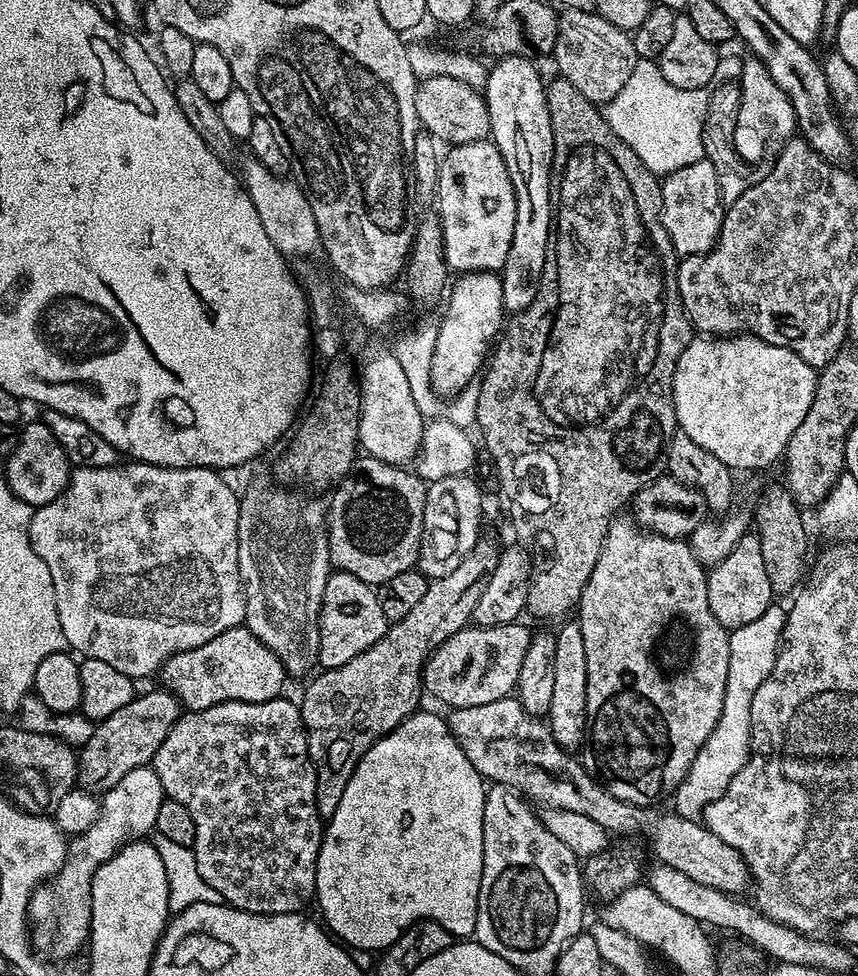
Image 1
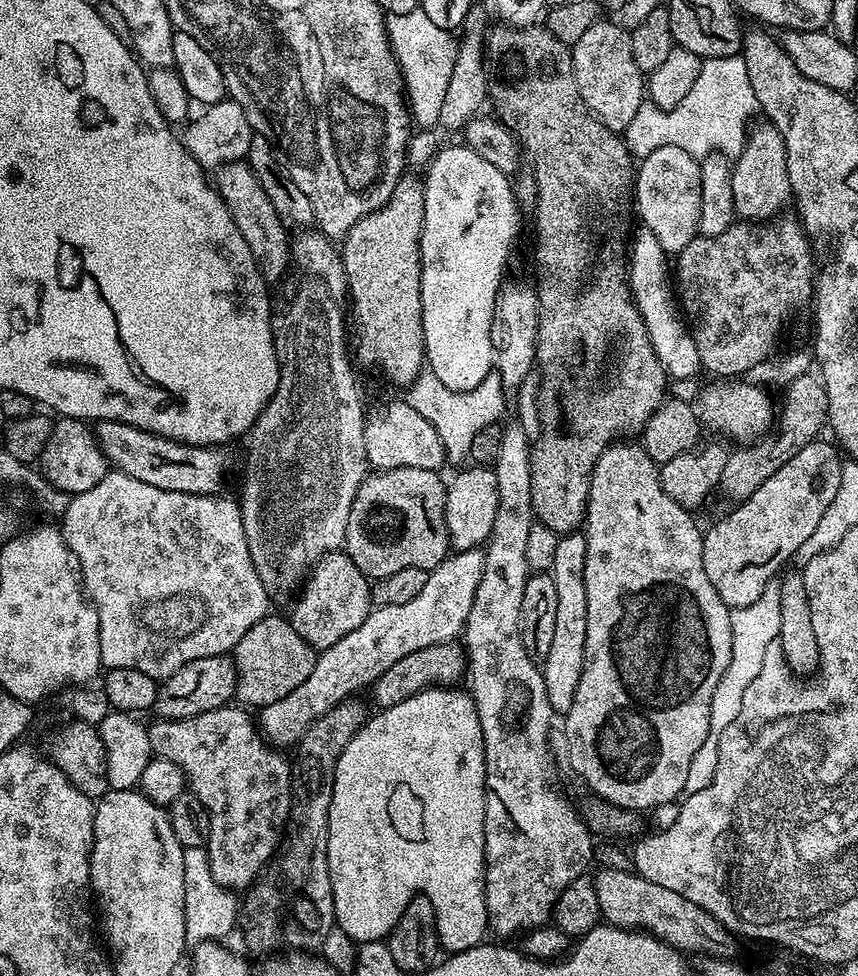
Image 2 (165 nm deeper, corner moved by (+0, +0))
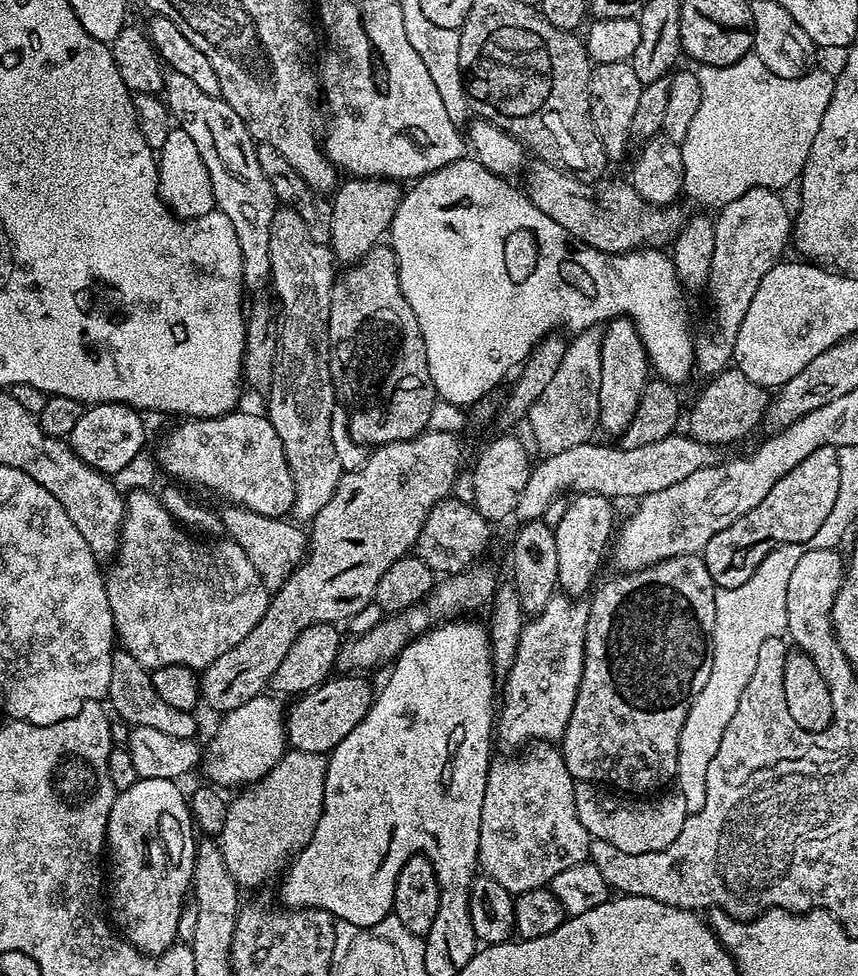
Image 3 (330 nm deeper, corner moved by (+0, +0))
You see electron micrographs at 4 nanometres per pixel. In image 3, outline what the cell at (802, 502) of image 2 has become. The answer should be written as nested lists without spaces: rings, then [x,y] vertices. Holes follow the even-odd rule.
[[[834,448],[814,450],[810,458],[802,458],[790,474],[778,478],[770,494],[750,510],[750,514],[742,514],[738,522],[730,522],[726,530],[718,530],[710,542],[706,542],[703,550],[704,565],[710,570],[710,578],[717,589],[742,586],[754,570],[779,544],[807,545],[818,534],[822,522],[826,522],[826,514],[834,510],[834,502],[838,502],[838,451]]]

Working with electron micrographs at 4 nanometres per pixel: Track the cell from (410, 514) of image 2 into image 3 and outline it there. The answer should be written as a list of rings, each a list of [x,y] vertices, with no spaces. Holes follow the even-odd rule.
[[[455,498],[438,502],[430,510],[426,522],[416,539],[415,555],[426,562],[436,574],[466,572],[477,563],[476,560],[488,548],[493,525],[475,506]],[[444,572],[444,573],[440,573]]]

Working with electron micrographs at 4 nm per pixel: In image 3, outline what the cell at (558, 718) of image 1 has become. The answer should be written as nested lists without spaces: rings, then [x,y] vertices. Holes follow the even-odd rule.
[[[582,492],[573,495],[568,500],[566,514],[563,514],[562,520],[555,524],[554,542],[558,545],[558,588],[563,595],[584,598],[593,591],[597,583],[596,575],[604,564],[604,554],[607,550],[609,553],[610,545],[614,540],[614,529],[617,527],[616,512],[612,509],[612,504],[613,501],[609,497],[601,496],[599,492]]]

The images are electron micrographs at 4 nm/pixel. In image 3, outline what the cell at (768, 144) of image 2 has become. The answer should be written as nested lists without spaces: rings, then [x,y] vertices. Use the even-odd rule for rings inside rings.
[[[752,188],[742,198],[719,209],[714,223],[714,258],[710,262],[706,291],[712,295],[714,332],[695,339],[695,371],[711,378],[724,371],[733,361],[734,342],[739,326],[748,312],[762,278],[782,260],[784,247],[789,247],[794,232],[794,216],[784,205],[779,191]]]

